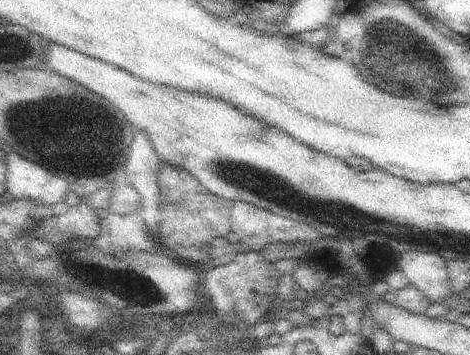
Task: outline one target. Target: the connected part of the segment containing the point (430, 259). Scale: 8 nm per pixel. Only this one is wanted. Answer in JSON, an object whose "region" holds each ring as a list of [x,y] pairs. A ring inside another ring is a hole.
{"region":[[[408,251],[398,262],[408,282],[432,304],[443,304],[453,294],[446,261],[435,252]]]}

